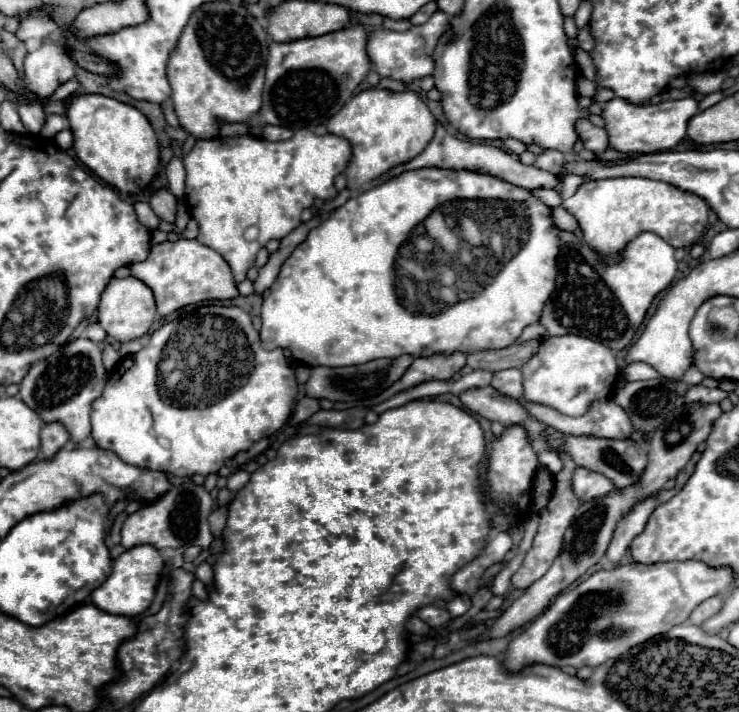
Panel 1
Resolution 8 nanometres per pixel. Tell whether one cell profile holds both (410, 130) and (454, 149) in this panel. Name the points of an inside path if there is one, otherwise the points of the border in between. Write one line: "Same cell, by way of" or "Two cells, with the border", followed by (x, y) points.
Two cells, with the border (379, 181), (380, 177), (391, 171), (391, 168), (407, 163), (425, 150), (435, 135), (437, 122)

